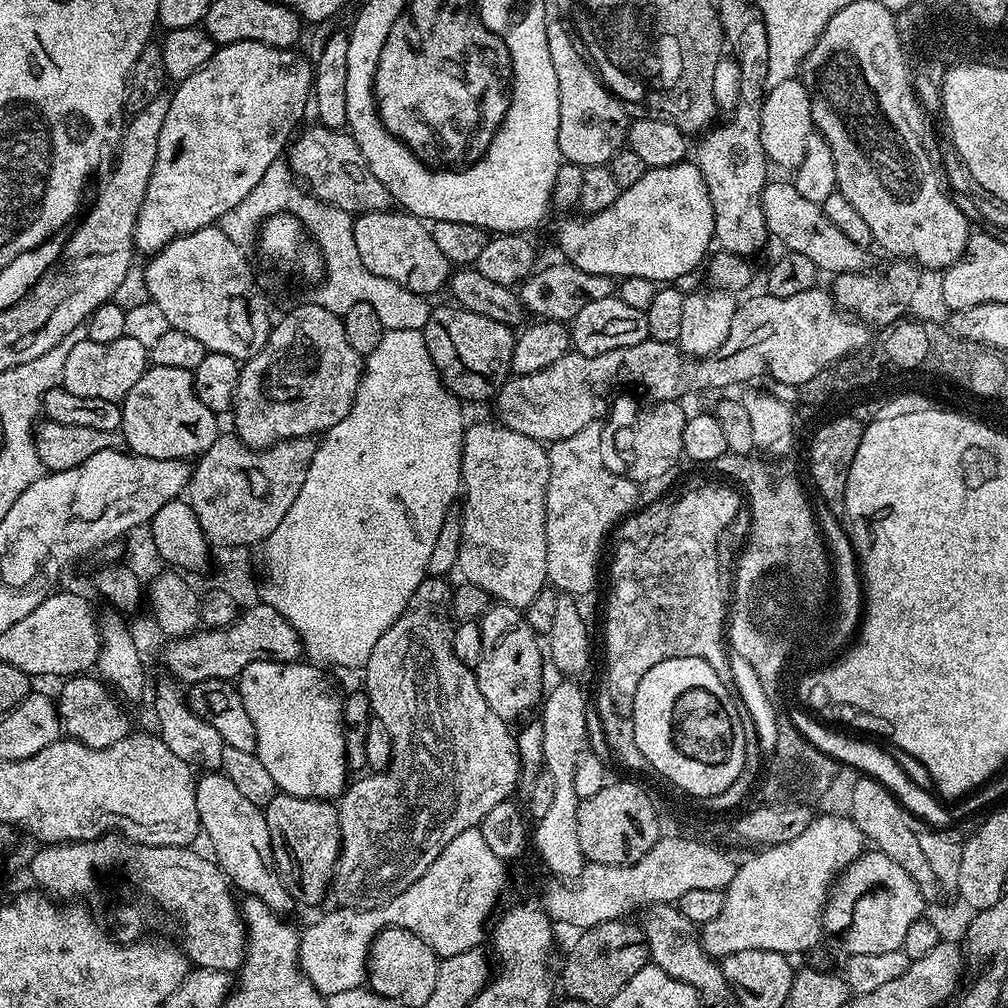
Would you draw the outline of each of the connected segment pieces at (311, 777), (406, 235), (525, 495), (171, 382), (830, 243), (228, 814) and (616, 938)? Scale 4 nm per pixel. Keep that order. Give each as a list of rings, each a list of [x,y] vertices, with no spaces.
[[[277,660],[250,662],[250,666],[246,666],[246,670],[242,670],[238,677],[242,706],[246,706],[246,714],[250,714],[254,722],[255,754],[262,762],[262,766],[266,766],[266,774],[274,778],[277,789],[280,792],[289,792],[292,796],[311,800],[335,801],[343,793],[350,780],[350,769],[344,745],[342,692],[336,689],[336,684],[328,673],[331,671],[312,662],[304,663],[287,664]]]
[[[403,210],[361,212],[354,219],[353,230],[362,264],[374,274],[398,282],[425,298],[449,283],[450,265],[446,254],[438,250],[431,227],[419,215]]]
[[[493,422],[493,424],[467,425],[464,433],[464,453],[462,454],[462,504],[464,500],[464,512],[462,511],[462,542],[460,543],[460,559],[458,572],[464,580],[474,582],[487,590],[493,601],[501,604],[509,604],[512,608],[526,610],[534,598],[548,584],[548,571],[546,570],[546,490],[550,478],[550,466],[548,465],[548,448],[541,441],[530,438],[518,430],[510,430],[506,425]]]
[[[150,366],[134,382],[130,394],[120,404],[120,432],[127,451],[146,458],[188,460],[199,457],[216,441],[217,413],[202,403],[194,390],[192,373],[174,370],[174,366]]]
[[[769,179],[761,192],[761,206],[765,226],[768,227],[767,235],[772,240],[781,240],[789,252],[806,254],[806,258],[810,258],[821,273],[859,272],[865,267],[865,248],[850,242],[850,238],[846,238],[846,234],[842,234],[842,230],[838,230],[830,218],[826,218],[821,205],[810,202],[810,198],[802,198],[791,179]]]
[[[220,770],[205,771],[197,779],[196,797],[198,798],[198,818],[203,835],[205,837],[208,835],[208,840],[212,843],[213,853],[211,852],[211,855],[228,877],[233,889],[240,891],[241,888],[241,893],[266,902],[266,906],[270,906],[275,912],[287,913],[287,908],[294,904],[294,898],[288,893],[288,887],[282,882],[276,869],[270,842],[270,830],[266,826],[263,807],[250,802],[250,798],[245,798],[238,791],[238,786],[234,786],[234,782],[230,782],[230,778],[226,778],[223,771]]]
[[[621,918],[602,922],[593,928],[585,928],[579,933],[576,945],[564,960],[564,988],[569,997],[586,1002],[589,1006],[606,1006],[638,970],[649,963],[648,944],[644,940],[644,930],[639,923],[631,924],[631,919]]]

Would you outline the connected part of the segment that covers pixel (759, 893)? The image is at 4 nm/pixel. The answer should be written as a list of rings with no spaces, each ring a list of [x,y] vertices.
[[[817,815],[790,842],[761,847],[753,856],[739,861],[730,886],[724,889],[722,910],[716,918],[706,922],[698,932],[700,947],[713,958],[738,954],[738,950],[774,950],[785,954],[804,952],[822,940],[822,917],[828,893],[837,877],[865,851],[866,841],[858,826],[847,815]]]

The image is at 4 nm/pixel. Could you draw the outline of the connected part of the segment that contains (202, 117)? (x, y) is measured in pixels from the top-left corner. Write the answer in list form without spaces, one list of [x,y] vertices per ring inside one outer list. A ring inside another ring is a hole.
[[[247,40],[217,47],[210,62],[206,62],[206,66],[194,70],[194,74],[190,74],[190,78],[181,80],[175,85],[176,93],[171,93],[170,110],[166,110],[166,122],[162,122],[162,130],[158,134],[158,156],[154,158],[154,170],[150,174],[150,182],[146,182],[146,194],[140,203],[138,218],[134,226],[132,242],[137,253],[158,253],[178,236],[185,236],[194,230],[213,227],[228,210],[234,209],[250,194],[250,190],[261,181],[262,174],[269,169],[272,163],[281,159],[282,153],[289,147],[290,141],[297,131],[296,123],[303,118],[307,108],[309,111],[313,71],[314,68],[309,57],[307,60],[306,57],[299,56],[292,48],[275,48],[257,40]]]

